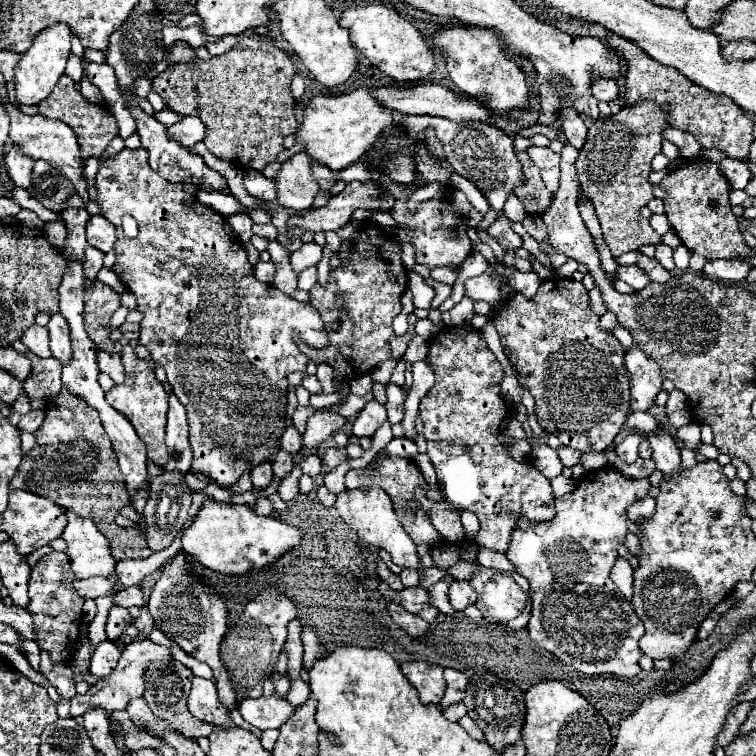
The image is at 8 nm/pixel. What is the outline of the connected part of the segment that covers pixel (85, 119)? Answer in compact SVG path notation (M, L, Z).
M68 75L60 77L60 81L52 89L52 93L38 107L40 107L40 113L44 117L48 117L48 119L60 119L60 121L68 123L74 129L84 159L88 159L88 157L100 157L104 153L106 145L118 135L118 125L116 125L114 115L108 109L104 109L102 105L88 103L82 97L82 93L74 89L74 81Z

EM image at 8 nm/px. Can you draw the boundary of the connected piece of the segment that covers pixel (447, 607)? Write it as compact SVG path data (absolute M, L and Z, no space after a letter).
M447 571L444 579L430 588L430 602L436 607L439 612L452 615L455 612L449 603L448 589L450 584L454 581L452 575Z

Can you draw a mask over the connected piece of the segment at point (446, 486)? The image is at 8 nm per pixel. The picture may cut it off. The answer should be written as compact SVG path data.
M446 327L432 341L426 355L426 363L432 367L436 375L434 387L420 401L420 419L424 421L424 437L428 441L428 457L436 469L438 485L444 499L456 507L476 513L480 521L480 531L474 541L480 547L488 547L498 553L506 553L510 545L512 531L520 517L528 521L550 521L556 515L554 509L554 493L550 487L550 479L546 479L532 463L516 461L508 449L496 439L496 433L502 429L504 419L508 417L508 403L500 395L502 367L496 361L494 353L482 341L480 331L472 327Z

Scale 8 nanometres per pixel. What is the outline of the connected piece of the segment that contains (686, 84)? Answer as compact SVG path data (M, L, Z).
M606 31L606 45L620 53L626 61L626 91L624 91L624 103L626 105L638 105L642 101L652 101L658 107L668 107L666 119L672 123L672 127L688 131L696 137L696 141L702 145L702 149L718 149L726 153L730 159L748 159L748 149L754 141L752 137L752 115L744 109L740 109L730 97L716 95L712 91L706 91L704 87L688 81L678 69L660 65L652 57L648 57L636 43L630 39L624 39L612 31Z

